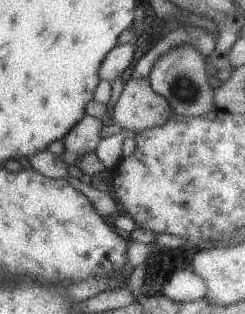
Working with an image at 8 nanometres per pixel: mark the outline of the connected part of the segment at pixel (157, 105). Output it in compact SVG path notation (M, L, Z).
M130 77L112 109L114 122L132 135L162 126L174 114L166 98L152 90L148 77Z

